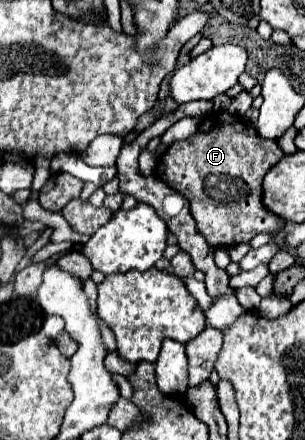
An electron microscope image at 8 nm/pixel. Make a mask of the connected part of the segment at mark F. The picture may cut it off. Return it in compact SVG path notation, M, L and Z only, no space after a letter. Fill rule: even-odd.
M219 111L219 113L209 113L201 119L201 125L195 135L175 141L169 145L167 153L159 159L157 163L157 177L167 183L173 191L181 193L183 197L189 199L189 211L191 217L197 223L197 231L205 237L209 247L231 247L237 243L247 243L251 241L257 233L277 233L281 225L285 225L277 215L271 215L263 203L261 203L261 181L265 173L283 159L283 151L277 145L277 141L269 141L259 137L255 127L245 125L243 119L231 119L229 113Z

